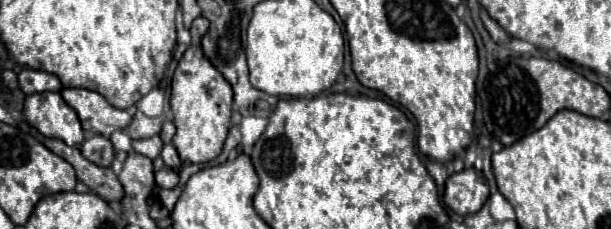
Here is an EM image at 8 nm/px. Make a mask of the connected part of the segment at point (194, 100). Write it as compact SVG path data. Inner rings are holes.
M199 16L193 20L191 26L191 46L189 50L183 54L173 82L171 82L171 110L173 110L173 124L177 126L177 132L173 136L173 146L177 148L177 154L183 162L191 162L191 164L205 164L211 162L213 158L217 158L223 150L229 126L231 126L231 106L233 106L233 90L231 86L225 82L225 78L221 78L221 74L217 74L217 70L213 70L213 64L203 58L201 52L201 36L209 30L209 20ZM217 78L217 88L209 88L209 84Z

